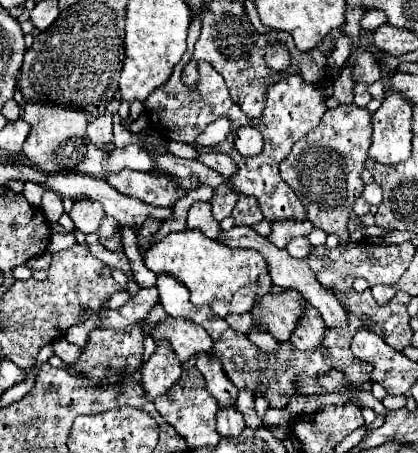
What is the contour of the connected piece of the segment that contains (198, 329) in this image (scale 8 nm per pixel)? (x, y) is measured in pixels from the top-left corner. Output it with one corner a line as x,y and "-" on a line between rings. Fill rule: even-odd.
166,316
160,324
156,324
152,328
152,336
154,336
154,340
170,340
180,362
184,362
186,358
190,358
198,352
212,350
210,334
202,326
198,326
186,318

